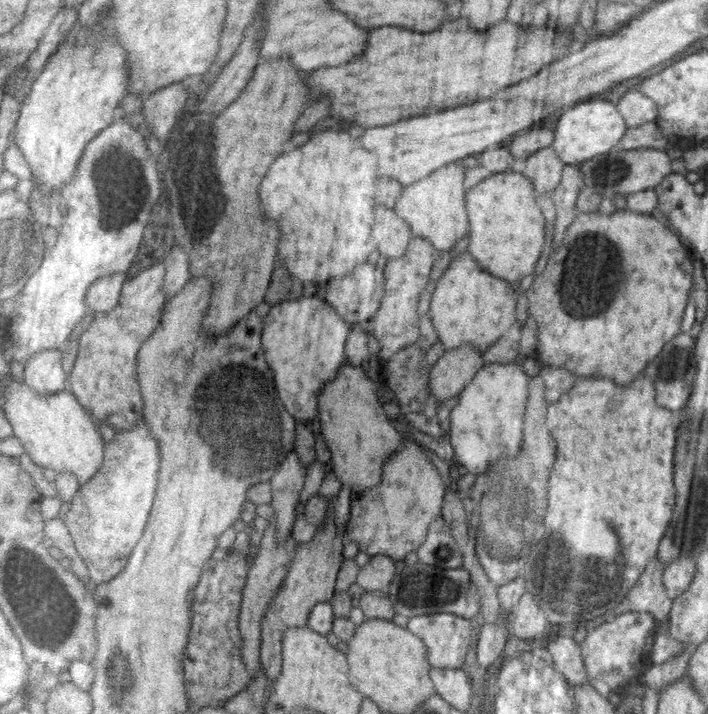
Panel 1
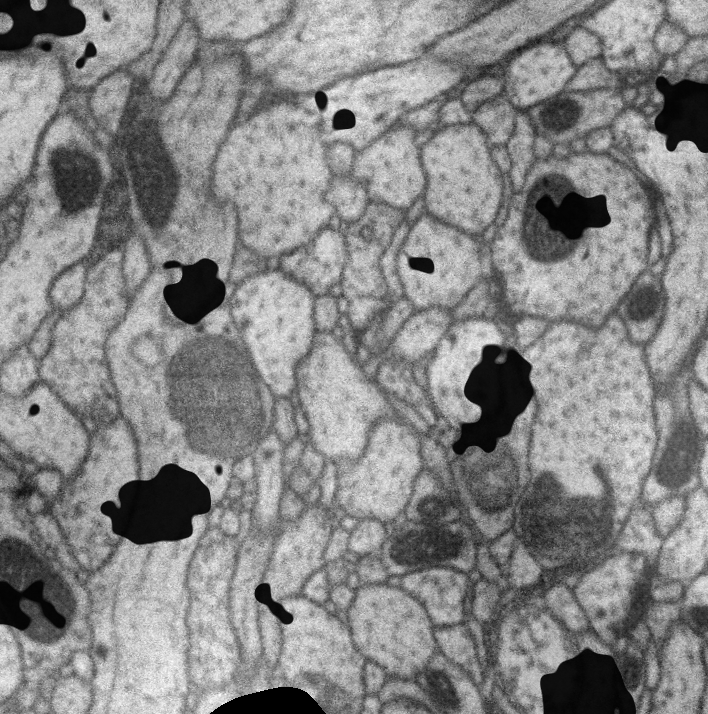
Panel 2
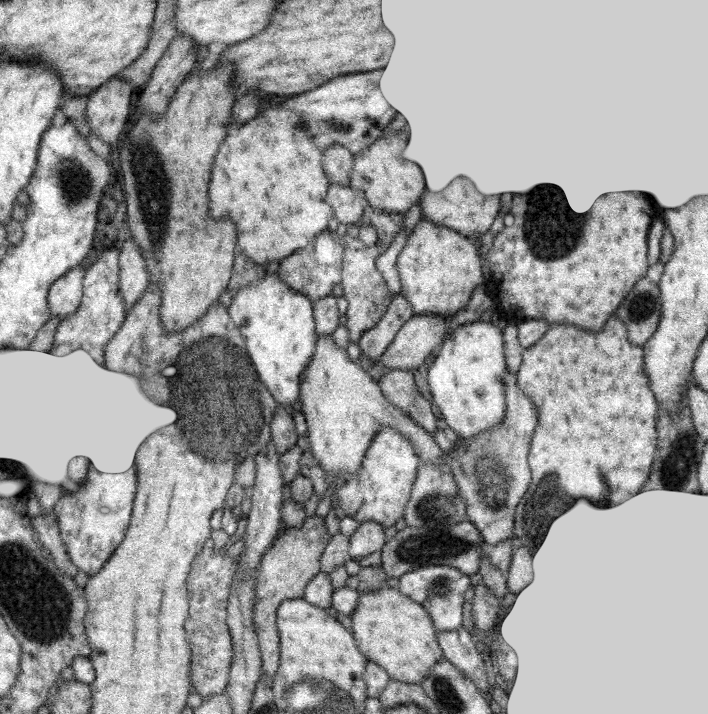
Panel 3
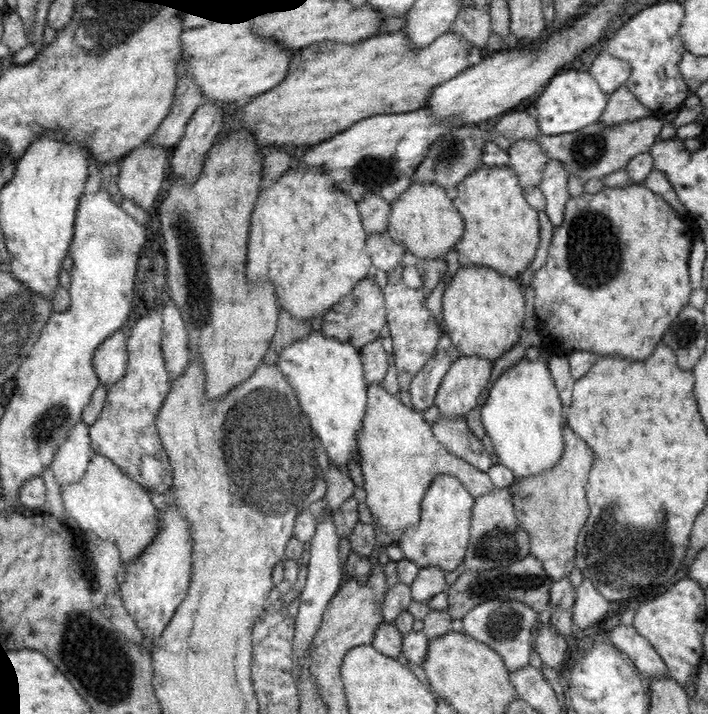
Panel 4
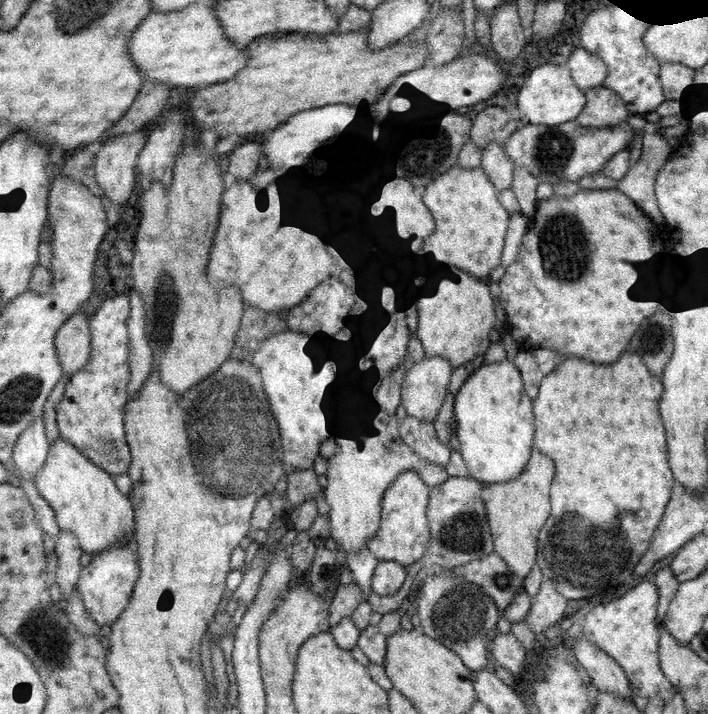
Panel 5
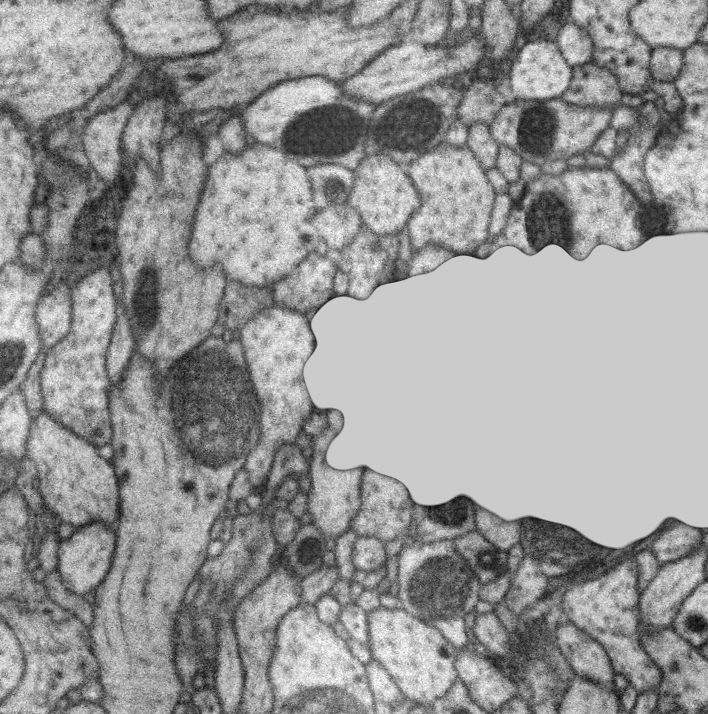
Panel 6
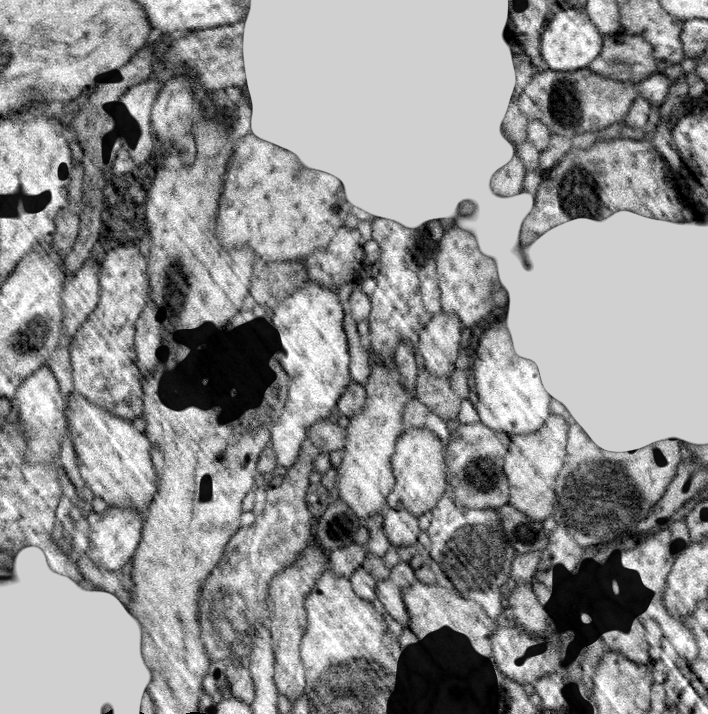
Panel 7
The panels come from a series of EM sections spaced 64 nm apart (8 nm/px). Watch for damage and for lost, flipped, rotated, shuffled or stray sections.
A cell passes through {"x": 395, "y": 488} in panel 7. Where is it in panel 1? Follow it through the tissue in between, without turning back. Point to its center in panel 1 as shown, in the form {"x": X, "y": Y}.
{"x": 393, "y": 519}

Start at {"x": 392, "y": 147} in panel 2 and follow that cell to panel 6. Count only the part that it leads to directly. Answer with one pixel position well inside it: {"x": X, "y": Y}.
{"x": 385, "y": 196}

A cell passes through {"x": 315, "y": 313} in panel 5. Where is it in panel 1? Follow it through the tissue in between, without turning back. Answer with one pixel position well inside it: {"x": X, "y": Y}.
{"x": 356, "y": 298}

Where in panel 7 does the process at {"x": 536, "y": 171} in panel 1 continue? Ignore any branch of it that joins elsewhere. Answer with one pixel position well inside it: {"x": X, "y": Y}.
{"x": 515, "y": 122}

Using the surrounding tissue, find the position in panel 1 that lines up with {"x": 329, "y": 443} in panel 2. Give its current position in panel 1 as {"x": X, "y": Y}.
{"x": 347, "y": 480}

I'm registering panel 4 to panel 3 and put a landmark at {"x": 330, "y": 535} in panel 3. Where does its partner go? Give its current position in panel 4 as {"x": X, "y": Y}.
{"x": 392, "y": 578}

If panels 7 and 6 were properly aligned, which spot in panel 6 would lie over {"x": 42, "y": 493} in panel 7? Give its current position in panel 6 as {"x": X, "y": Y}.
{"x": 10, "y": 522}

